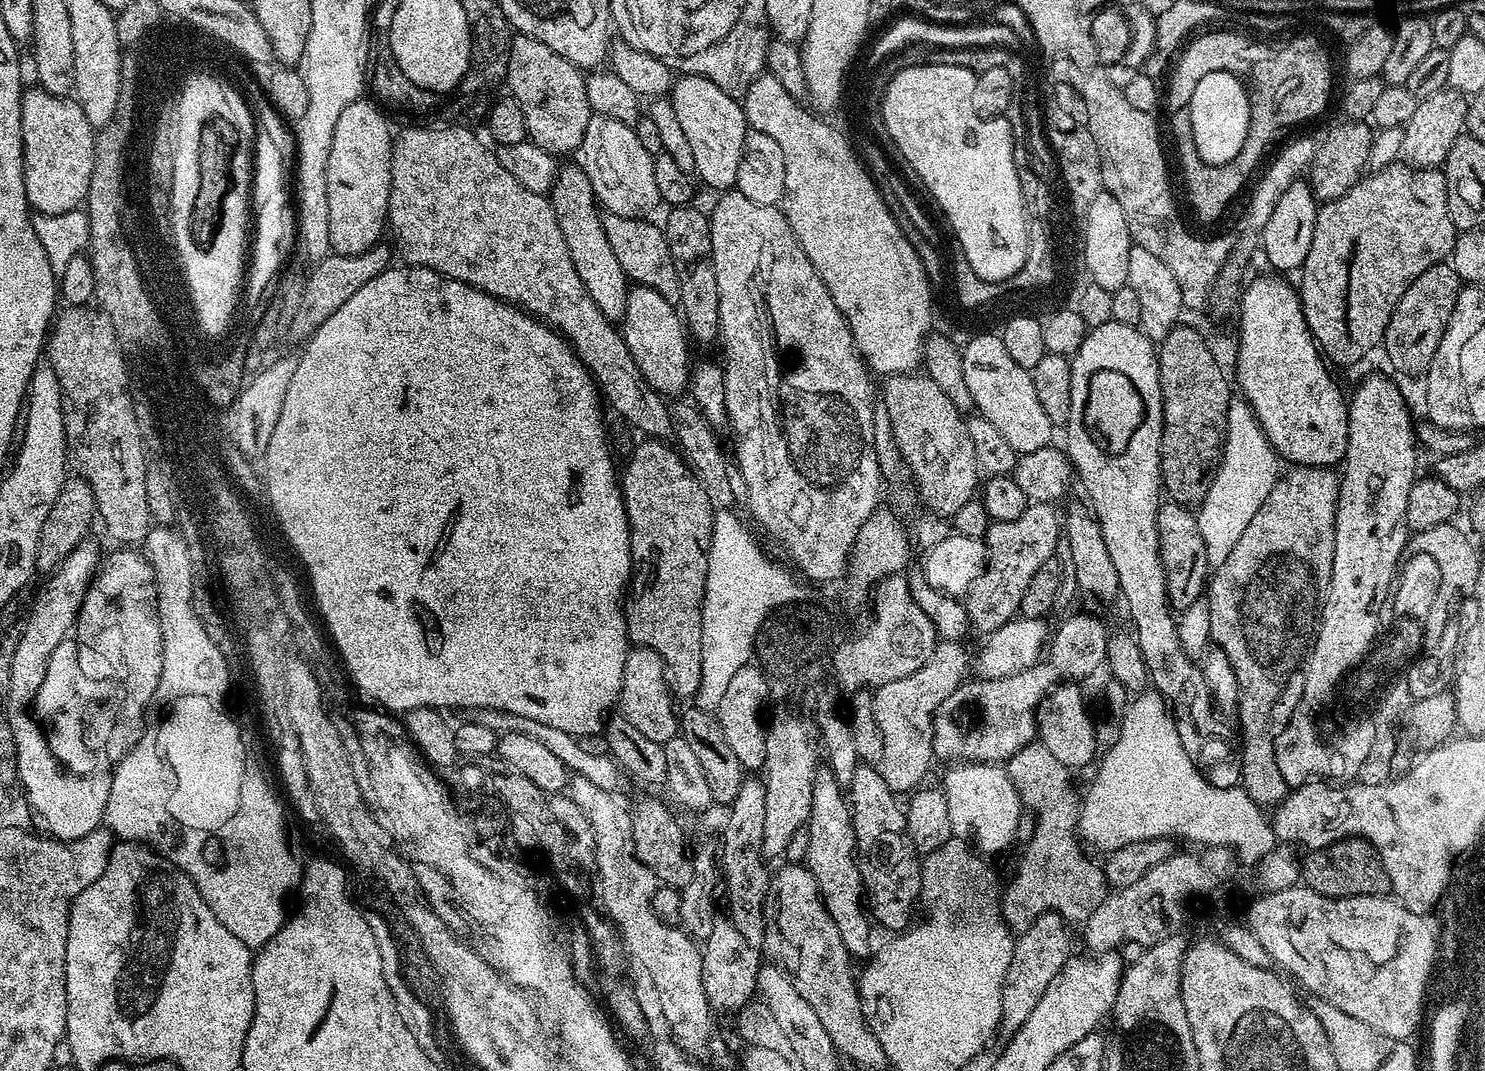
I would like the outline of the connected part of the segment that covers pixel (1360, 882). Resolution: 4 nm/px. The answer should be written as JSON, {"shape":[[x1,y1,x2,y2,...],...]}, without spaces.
{"shape":[[1347,836,1327,847,1311,849,1301,861,1303,885,1326,897,1387,895,1390,889,1388,872,1369,842,1362,836]]}

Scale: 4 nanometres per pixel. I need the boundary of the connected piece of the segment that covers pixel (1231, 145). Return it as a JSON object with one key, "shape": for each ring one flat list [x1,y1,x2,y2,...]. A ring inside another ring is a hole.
{"shape":[[1228,72,1206,74,1194,86,1194,94,1186,107,1193,127,1194,145,1206,163,1225,164,1242,150,1250,126,1250,102,1244,81]]}

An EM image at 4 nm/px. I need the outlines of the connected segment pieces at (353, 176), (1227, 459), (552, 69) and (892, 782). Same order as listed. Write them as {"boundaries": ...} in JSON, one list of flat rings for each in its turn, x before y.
{"boundaries":[[[361,98,346,106,339,115,330,147,326,171,326,195,329,198,329,242,331,251,341,256,357,256,377,247,380,231,385,231,390,198,390,170,394,132,388,129,388,120,375,108,371,99]],[[1236,398,1228,406,1228,433,1224,436,1224,456,1212,479,1206,498,1195,509,1198,530,1202,533,1202,542,1206,546,1206,562,1209,569,1215,570,1230,558,1230,550,1238,546,1246,526,1258,514,1258,506,1266,502,1270,490,1274,490,1282,475,1281,457,1277,456,1272,443,1261,430,1252,407,1243,398]],[[513,35,512,46,508,49,508,71,506,73,506,85,510,91,511,99,522,106,522,118,526,118,526,130,528,139,533,144,542,146,553,154,560,152,575,153,579,149,582,138,586,134,586,126,593,118,593,110,587,101,586,76,576,65,571,64,562,54,550,50,546,42,538,42,529,36]],[[956,642,937,643,928,661,914,670,914,674,906,674,906,678,898,678,898,682,886,682,872,692,874,722,878,722,882,734,882,758,878,767,892,792,911,793,925,783,924,775,934,764,932,717,938,706,962,683,960,671,970,664,960,646]]]}

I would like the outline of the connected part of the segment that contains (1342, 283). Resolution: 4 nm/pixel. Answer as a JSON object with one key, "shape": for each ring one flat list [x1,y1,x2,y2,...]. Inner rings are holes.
{"shape":[[1397,162,1388,164,1384,168,1375,169,1371,174,1373,176,1365,175,1354,187,1346,190,1346,194,1342,194,1342,198,1319,205,1314,226,1314,238,1310,242,1310,250,1304,259,1304,267,1298,272,1298,277,1300,276,1300,284,1298,283,1300,305,1304,311,1308,328,1312,331,1312,338,1316,341,1321,353,1333,365,1335,365,1334,363,1356,364,1375,344,1377,347,1383,341,1384,331,1390,322,1390,314,1394,310,1398,298,1402,298,1406,286,1410,286,1410,282,1414,282,1414,278,1418,278,1418,274,1422,274,1422,270,1430,270,1430,266,1445,263,1452,255,1458,235,1458,229,1454,226,1454,222,1450,222,1446,178,1439,167,1418,168,1407,162]]}

